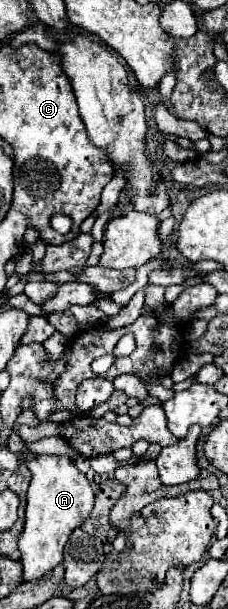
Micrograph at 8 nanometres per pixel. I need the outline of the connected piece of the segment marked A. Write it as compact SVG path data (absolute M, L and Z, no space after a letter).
M34 455L34 459L26 459L26 467L32 473L32 481L28 487L26 523L24 531L20 533L18 547L22 553L20 563L24 567L22 579L30 581L42 577L46 571L62 563L62 551L70 539L70 533L90 519L94 507L94 491L86 475L78 471L70 457Z

